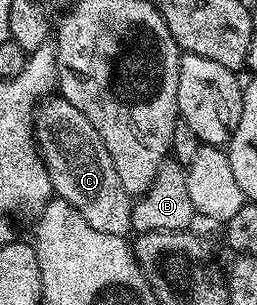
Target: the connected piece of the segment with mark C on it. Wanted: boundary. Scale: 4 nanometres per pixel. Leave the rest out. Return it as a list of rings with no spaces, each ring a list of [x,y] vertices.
[[[59,94],[49,95],[41,99],[37,104],[34,113],[34,139],[40,153],[40,159],[44,161],[48,177],[52,183],[52,191],[59,199],[70,202],[94,230],[102,230],[104,234],[118,234],[127,237],[132,232],[132,202],[133,197],[129,196],[126,186],[122,186],[122,178],[118,178],[118,170],[114,170],[112,155],[106,150],[98,130],[70,102]]]

